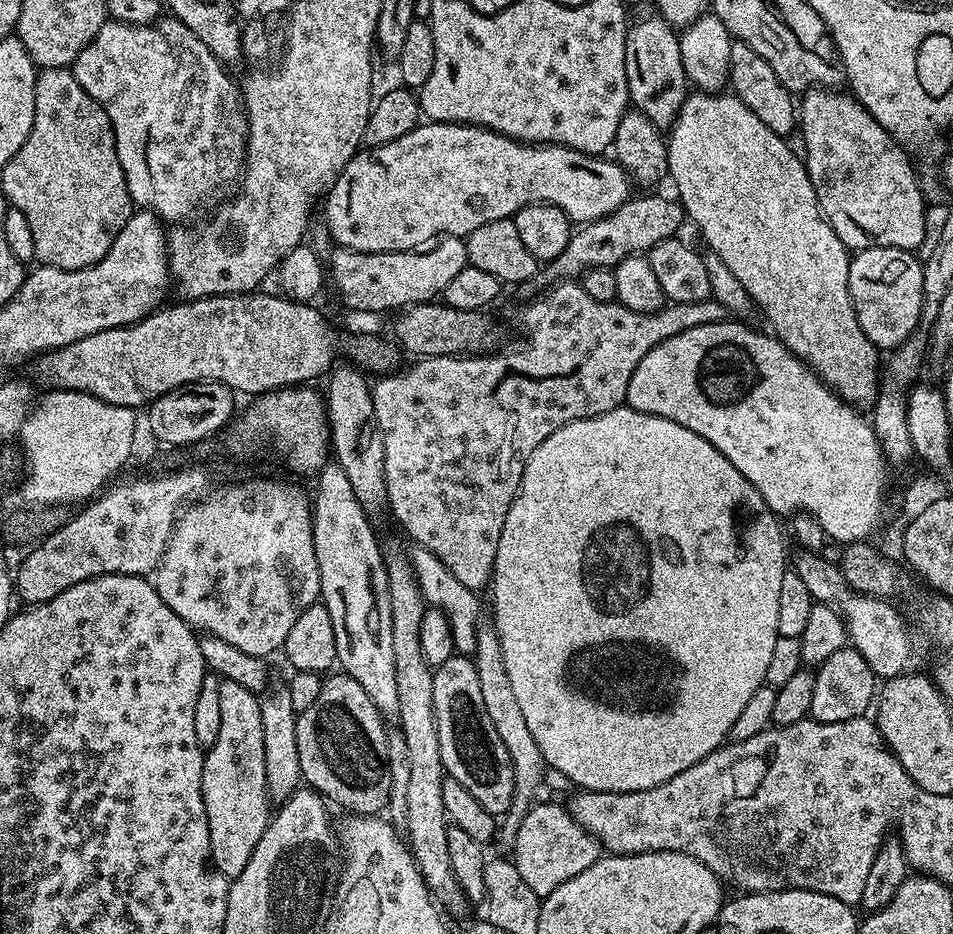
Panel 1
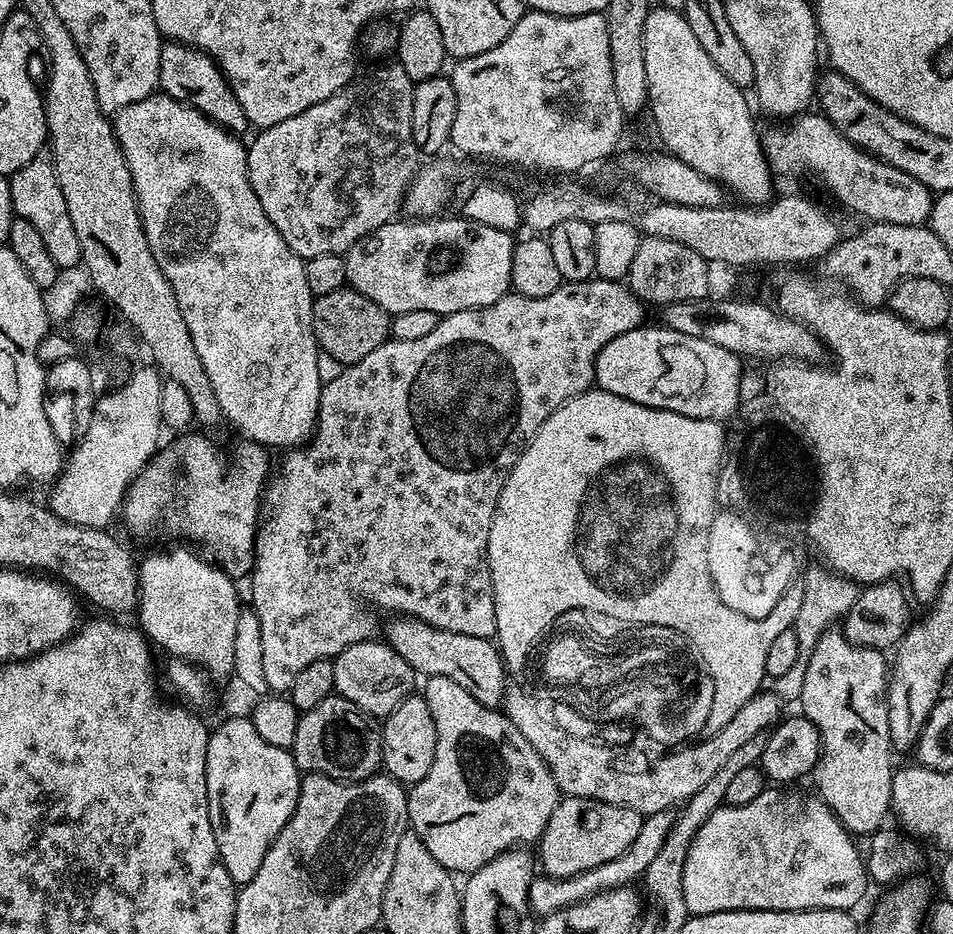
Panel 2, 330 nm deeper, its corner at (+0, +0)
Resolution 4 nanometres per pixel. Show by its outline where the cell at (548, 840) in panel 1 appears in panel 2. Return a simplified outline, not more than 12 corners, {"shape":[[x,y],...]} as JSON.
{"shape":[[564,796],[540,835],[543,875],[614,862],[644,817]]}

